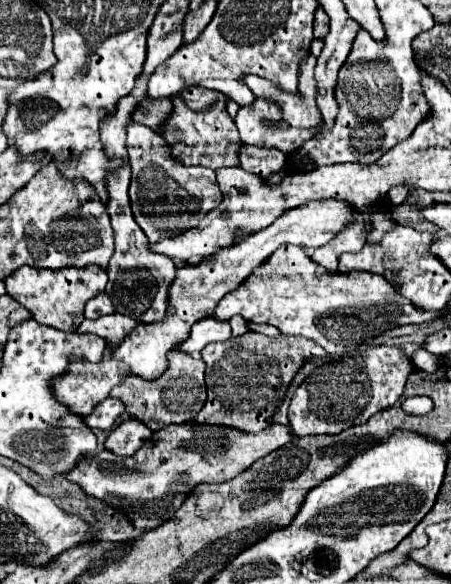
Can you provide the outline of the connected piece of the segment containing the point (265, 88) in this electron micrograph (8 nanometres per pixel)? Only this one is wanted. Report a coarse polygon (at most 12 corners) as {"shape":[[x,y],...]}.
{"shape":[[316,56],[302,58],[298,94],[272,80],[246,76],[254,96],[280,106],[294,128],[314,128],[322,120],[316,104]]}

